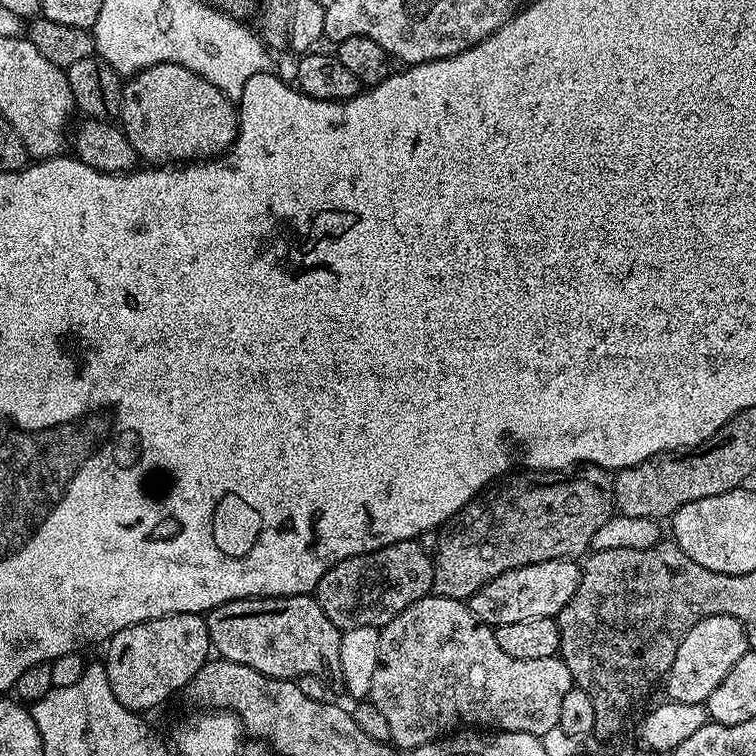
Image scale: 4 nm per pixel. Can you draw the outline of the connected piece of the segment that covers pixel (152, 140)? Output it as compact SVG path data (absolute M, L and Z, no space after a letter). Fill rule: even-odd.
M155 64L149 68L144 68L123 85L123 90L124 93L120 99L120 114L118 117L119 127L124 129L126 138L130 142L130 146L134 146L137 157L144 159L145 156L148 162L151 162L153 165L172 166L177 162L211 160L221 154L227 153L229 149L231 149L234 141L236 141L236 134L240 130L240 117L238 115L237 105L229 96L222 94L222 90L218 90L218 86L214 86L210 82L206 82L206 78L202 78L198 74L186 70L186 66L178 66L177 64Z

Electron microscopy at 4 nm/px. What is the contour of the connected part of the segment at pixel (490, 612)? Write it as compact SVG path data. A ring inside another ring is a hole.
M575 559L551 560L515 568L483 584L473 596L468 597L466 603L483 624L493 626L526 622L530 618L555 618L562 606L574 598L574 590L578 590L580 581L580 570L581 565Z

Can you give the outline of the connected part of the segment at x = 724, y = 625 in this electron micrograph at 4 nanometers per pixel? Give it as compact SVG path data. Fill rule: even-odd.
M726 614L702 618L688 631L686 638L682 638L678 654L674 654L674 662L668 667L668 675L663 677L662 688L668 691L667 699L704 704L710 694L718 690L722 678L730 674L734 662L738 662L738 658L748 651L748 635L738 618L730 618Z

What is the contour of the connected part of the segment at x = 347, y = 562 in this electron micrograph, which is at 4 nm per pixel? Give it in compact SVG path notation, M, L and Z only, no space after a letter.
M419 539L394 542L373 552L339 560L321 576L314 597L338 629L354 626L380 628L389 624L406 606L432 592L432 556L424 553Z

